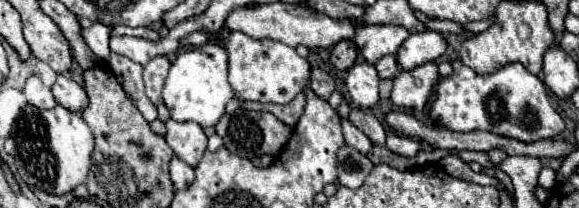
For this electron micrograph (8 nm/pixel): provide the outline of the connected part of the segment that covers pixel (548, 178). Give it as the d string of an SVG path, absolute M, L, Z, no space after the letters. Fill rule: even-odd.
M543 168L539 174L539 186L545 190L551 190L557 184L557 172L551 168Z

